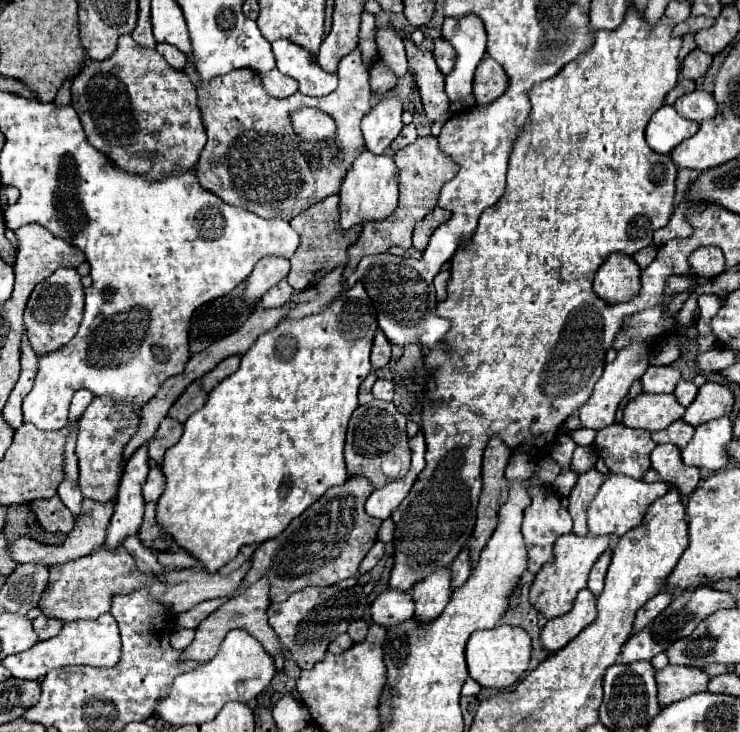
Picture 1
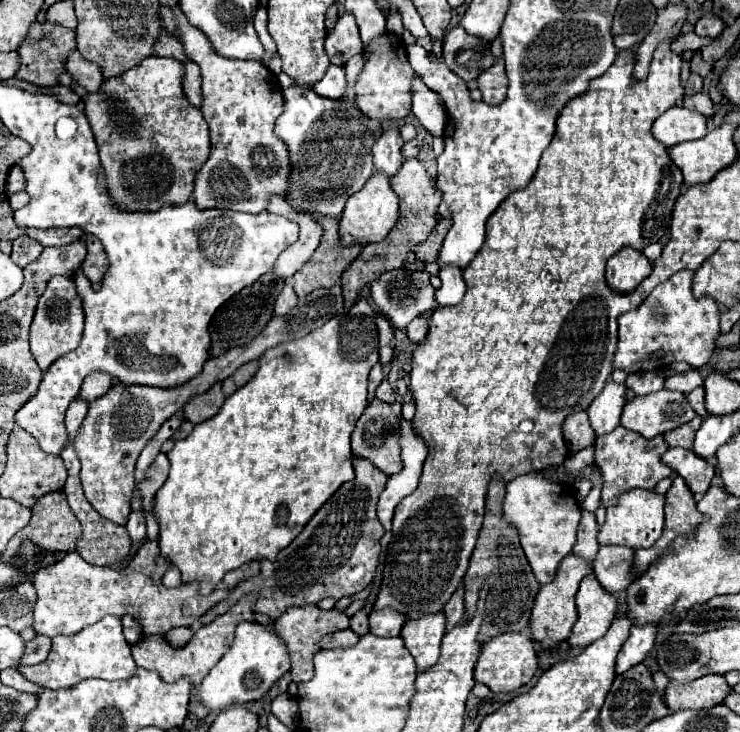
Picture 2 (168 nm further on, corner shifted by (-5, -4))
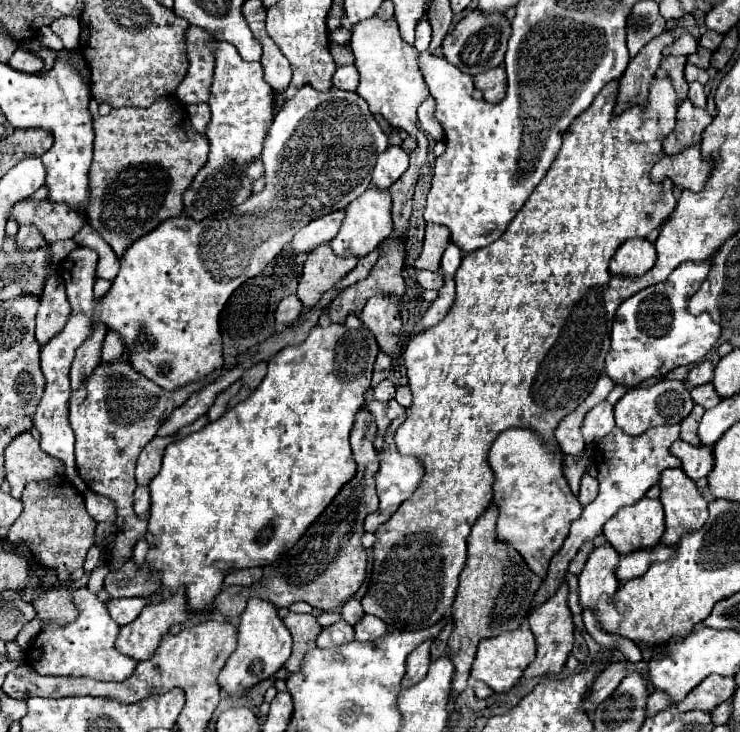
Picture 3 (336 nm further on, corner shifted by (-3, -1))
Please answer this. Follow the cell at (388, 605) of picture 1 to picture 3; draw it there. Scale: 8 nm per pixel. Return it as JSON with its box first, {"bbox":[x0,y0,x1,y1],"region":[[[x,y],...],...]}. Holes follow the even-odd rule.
{"bbox":[355,615,389,641],"region":[[[365,615],[357,625],[355,625],[355,639],[359,641],[373,641],[383,637],[389,631],[387,623],[375,615]]]}

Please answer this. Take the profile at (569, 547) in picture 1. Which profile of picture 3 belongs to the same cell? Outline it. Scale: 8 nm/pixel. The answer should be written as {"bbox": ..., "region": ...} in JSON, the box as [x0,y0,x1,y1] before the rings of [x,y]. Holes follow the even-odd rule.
{"bbox":[523,581,573,677],"region":[[[563,581],[555,595],[549,597],[541,607],[535,607],[529,615],[529,629],[533,631],[535,635],[535,643],[537,643],[537,657],[535,661],[525,669],[523,677],[543,677],[543,675],[555,675],[561,671],[561,667],[565,665],[567,661],[567,655],[569,651],[573,649],[573,615],[571,615],[571,609],[567,605],[567,599],[569,599],[569,585],[567,581]]]}

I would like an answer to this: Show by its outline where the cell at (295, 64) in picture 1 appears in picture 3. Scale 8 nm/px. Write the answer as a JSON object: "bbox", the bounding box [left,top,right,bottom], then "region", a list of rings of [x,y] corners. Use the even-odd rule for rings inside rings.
{"bbox":[331,65,359,91],"region":[[[349,65],[349,67],[337,67],[337,71],[333,73],[331,81],[333,81],[335,89],[355,91],[357,83],[359,83],[359,75],[357,75],[357,69],[353,65]]]}

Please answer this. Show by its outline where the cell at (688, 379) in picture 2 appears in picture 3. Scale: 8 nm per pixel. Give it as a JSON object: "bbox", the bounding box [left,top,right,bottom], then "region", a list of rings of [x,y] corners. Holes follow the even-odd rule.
{"bbox":[685,361,713,385],"region":[[[701,361],[699,365],[693,365],[687,373],[687,379],[685,383],[691,383],[691,385],[705,385],[709,383],[713,377],[713,363],[711,361]]]}

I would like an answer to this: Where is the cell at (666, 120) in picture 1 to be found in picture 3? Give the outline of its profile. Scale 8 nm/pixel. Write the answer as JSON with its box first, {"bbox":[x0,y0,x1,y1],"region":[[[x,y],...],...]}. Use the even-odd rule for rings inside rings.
{"bbox":[663,99,713,155],"region":[[[687,99],[677,107],[677,125],[663,139],[663,151],[673,155],[673,151],[681,151],[689,143],[699,143],[703,129],[713,121],[713,117],[699,107],[693,107]]]}

